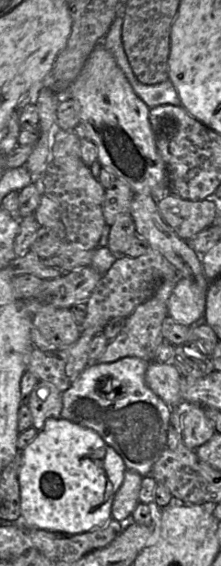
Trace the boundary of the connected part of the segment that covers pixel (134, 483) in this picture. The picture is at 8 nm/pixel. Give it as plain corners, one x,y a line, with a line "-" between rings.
126,469
124,480
116,492
112,508
111,516
117,521
123,521
130,517
139,501
139,493
143,476
138,472

